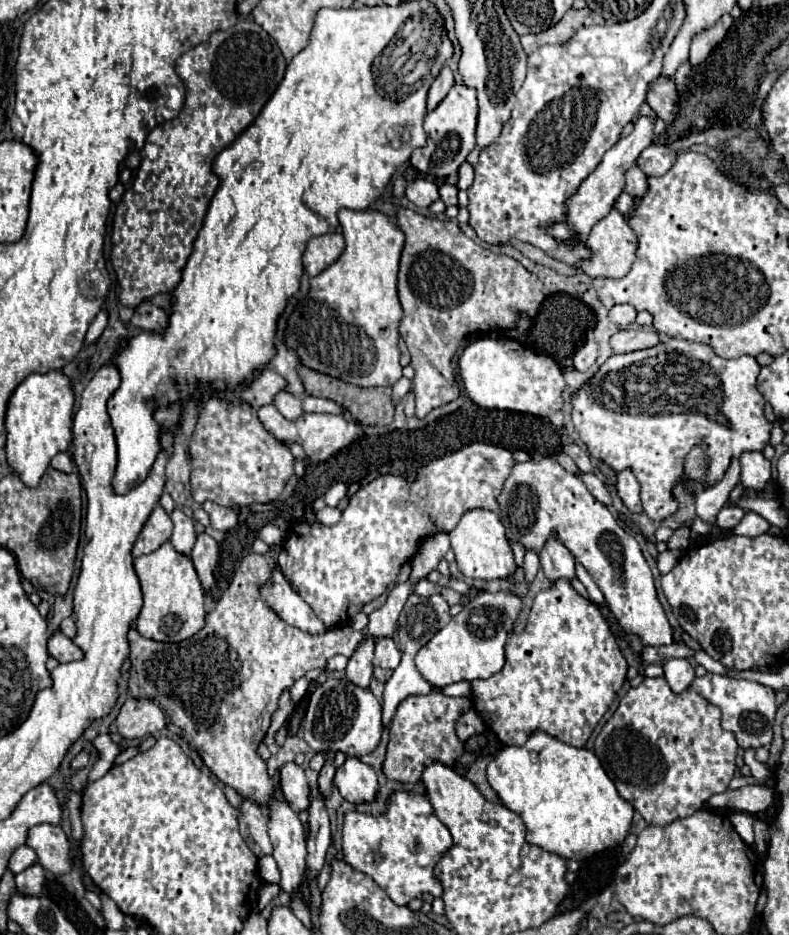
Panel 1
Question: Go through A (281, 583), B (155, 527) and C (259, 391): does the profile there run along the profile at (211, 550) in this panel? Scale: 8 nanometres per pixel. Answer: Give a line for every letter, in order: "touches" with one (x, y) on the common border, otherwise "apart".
A: apart
B: apart
C: apart

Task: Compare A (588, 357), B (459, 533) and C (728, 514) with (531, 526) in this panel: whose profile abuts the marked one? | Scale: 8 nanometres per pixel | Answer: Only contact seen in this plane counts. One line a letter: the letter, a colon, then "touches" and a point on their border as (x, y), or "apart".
A: apart
B: touches (504, 529)
C: apart

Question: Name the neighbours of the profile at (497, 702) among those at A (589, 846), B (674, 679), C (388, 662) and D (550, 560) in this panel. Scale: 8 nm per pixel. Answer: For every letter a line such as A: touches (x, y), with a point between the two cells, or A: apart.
A: touches (550, 736)
B: apart
C: apart
D: touches (562, 579)

